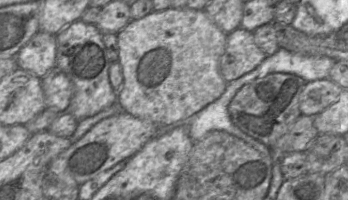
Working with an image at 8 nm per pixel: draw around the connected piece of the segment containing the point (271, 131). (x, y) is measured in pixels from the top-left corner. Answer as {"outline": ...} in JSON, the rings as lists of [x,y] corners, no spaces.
{"outline":[[[271,73],[245,84],[233,97],[228,106],[232,122],[241,131],[271,147],[301,116],[300,95],[306,81],[291,73]]]}

